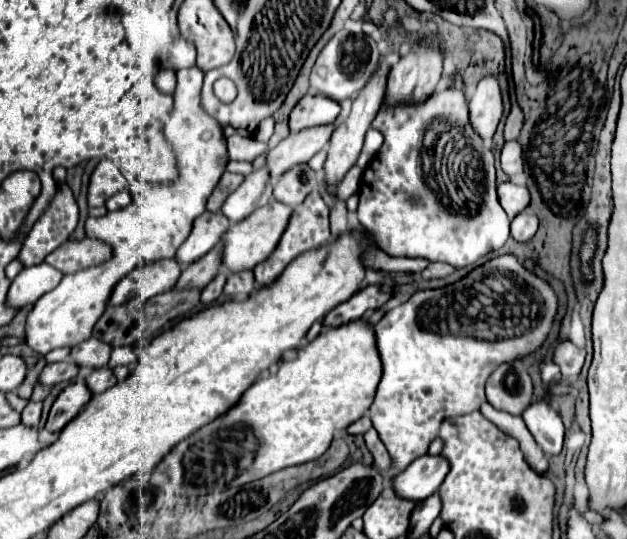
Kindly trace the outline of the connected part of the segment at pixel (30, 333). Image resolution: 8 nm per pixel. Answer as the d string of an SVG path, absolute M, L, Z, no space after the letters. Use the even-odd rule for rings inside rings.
M188 68L178 70L176 76L178 86L172 96L174 106L162 132L174 150L178 178L170 184L134 184L136 188L132 188L132 204L128 208L86 220L86 236L108 244L112 248L112 256L98 266L66 274L54 290L34 304L26 322L26 342L32 350L48 354L54 348L72 348L88 340L94 324L106 310L106 302L114 286L142 264L174 258L180 244L188 238L194 218L206 210L206 200L228 164L226 138L220 124L206 114L200 104L204 72L200 68Z

